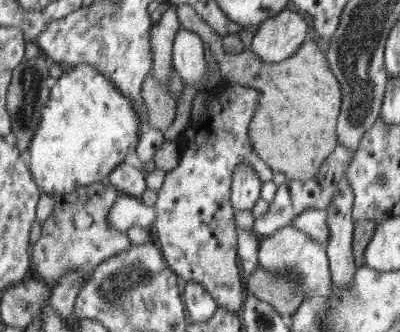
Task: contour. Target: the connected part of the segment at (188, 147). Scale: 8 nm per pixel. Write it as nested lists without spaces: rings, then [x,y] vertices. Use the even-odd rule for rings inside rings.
[[[226,81],[218,83],[214,91],[208,91],[205,111],[198,119],[188,120],[188,124],[181,133],[181,141],[178,142],[180,157],[178,165],[166,173],[162,187],[158,191],[156,208],[156,233],[158,243],[163,249],[164,257],[167,257],[171,266],[184,282],[201,284],[203,289],[215,299],[218,308],[239,312],[244,297],[242,297],[242,281],[240,281],[240,269],[236,263],[236,221],[232,215],[230,205],[230,183],[234,183],[236,167],[240,163],[248,162],[258,172],[260,181],[272,181],[271,166],[267,164],[256,152],[250,138],[250,125],[255,117],[255,111],[259,103],[259,93],[242,85],[230,84]]]

